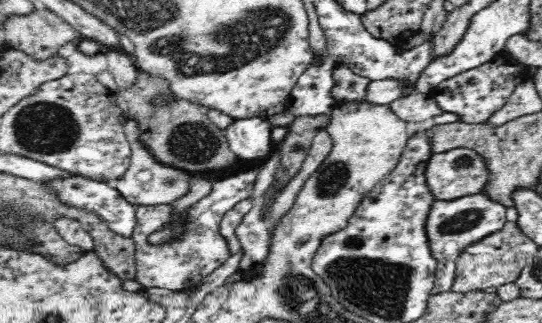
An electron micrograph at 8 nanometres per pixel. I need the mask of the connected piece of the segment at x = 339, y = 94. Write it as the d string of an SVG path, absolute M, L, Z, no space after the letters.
M335 63L331 96L341 106L346 102L365 102L370 79L353 73L344 63Z

